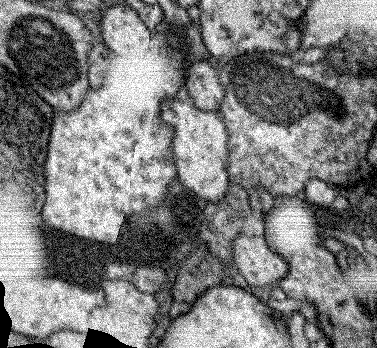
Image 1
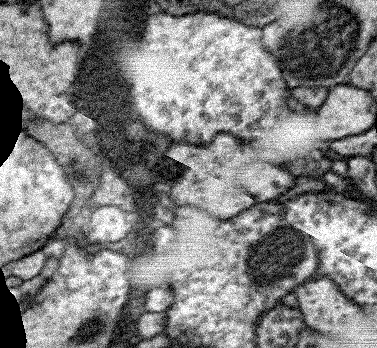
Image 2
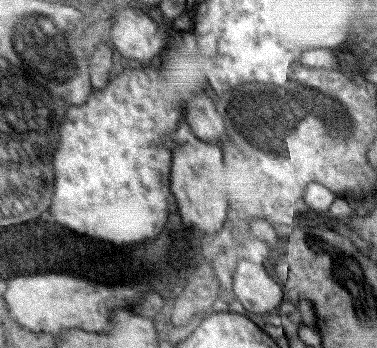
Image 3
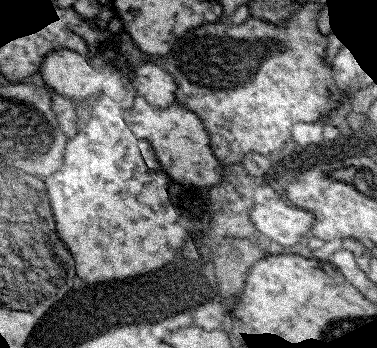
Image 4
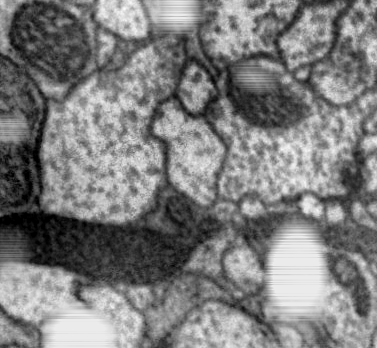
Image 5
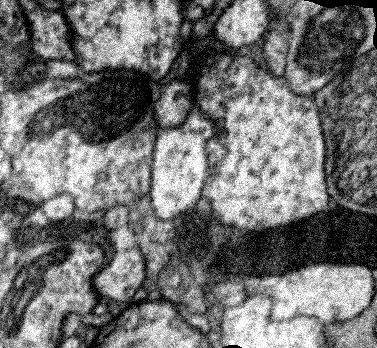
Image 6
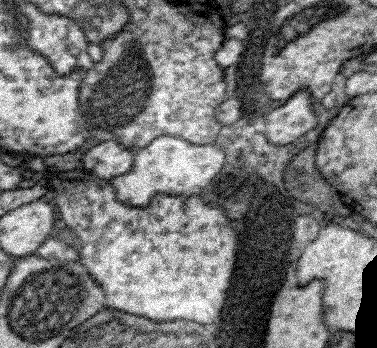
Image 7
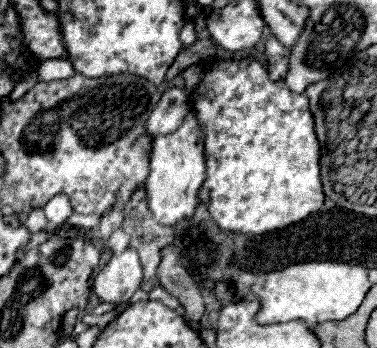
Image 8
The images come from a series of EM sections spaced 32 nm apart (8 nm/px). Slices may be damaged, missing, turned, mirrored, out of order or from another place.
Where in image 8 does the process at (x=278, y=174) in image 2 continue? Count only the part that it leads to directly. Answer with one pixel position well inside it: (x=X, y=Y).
(x=167, y=115)

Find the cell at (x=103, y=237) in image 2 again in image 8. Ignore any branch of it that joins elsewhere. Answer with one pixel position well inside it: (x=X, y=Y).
(x=116, y=283)

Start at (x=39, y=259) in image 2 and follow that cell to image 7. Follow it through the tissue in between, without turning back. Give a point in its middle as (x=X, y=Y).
(x=361, y=82)

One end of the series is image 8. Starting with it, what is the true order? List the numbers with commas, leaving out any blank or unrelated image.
8, 3, 6, 1, 4, 7, 5, 2

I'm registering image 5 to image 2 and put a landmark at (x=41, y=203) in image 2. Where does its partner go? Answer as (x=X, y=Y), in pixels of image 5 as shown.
(x=224, y=332)

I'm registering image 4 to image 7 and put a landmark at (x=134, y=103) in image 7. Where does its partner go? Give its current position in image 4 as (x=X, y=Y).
(x=214, y=77)

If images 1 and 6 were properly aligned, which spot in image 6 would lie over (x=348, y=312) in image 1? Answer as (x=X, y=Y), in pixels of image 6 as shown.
(x=31, y=326)

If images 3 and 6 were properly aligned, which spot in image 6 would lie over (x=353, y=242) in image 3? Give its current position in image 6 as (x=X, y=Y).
(x=23, y=253)

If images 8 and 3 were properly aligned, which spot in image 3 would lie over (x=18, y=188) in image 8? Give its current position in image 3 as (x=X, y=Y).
(x=358, y=177)

